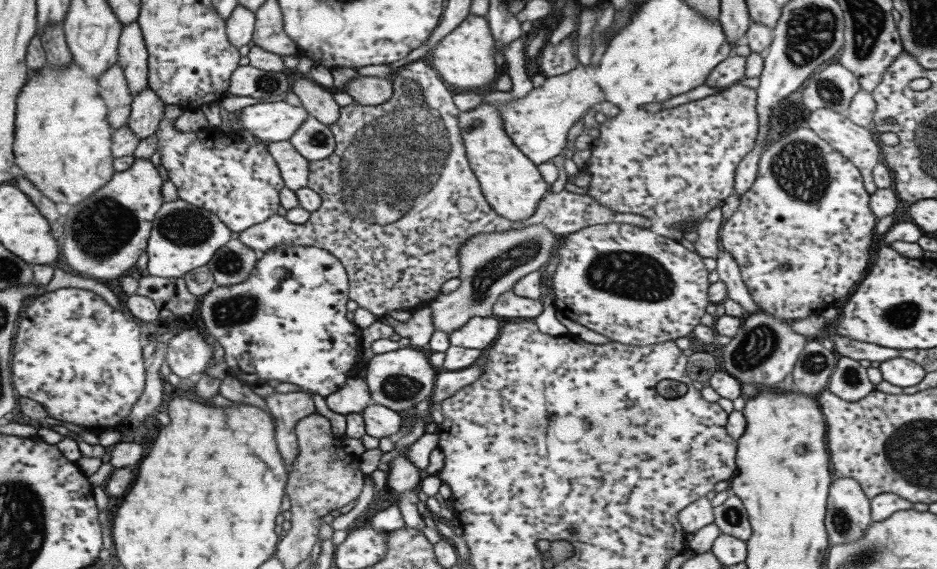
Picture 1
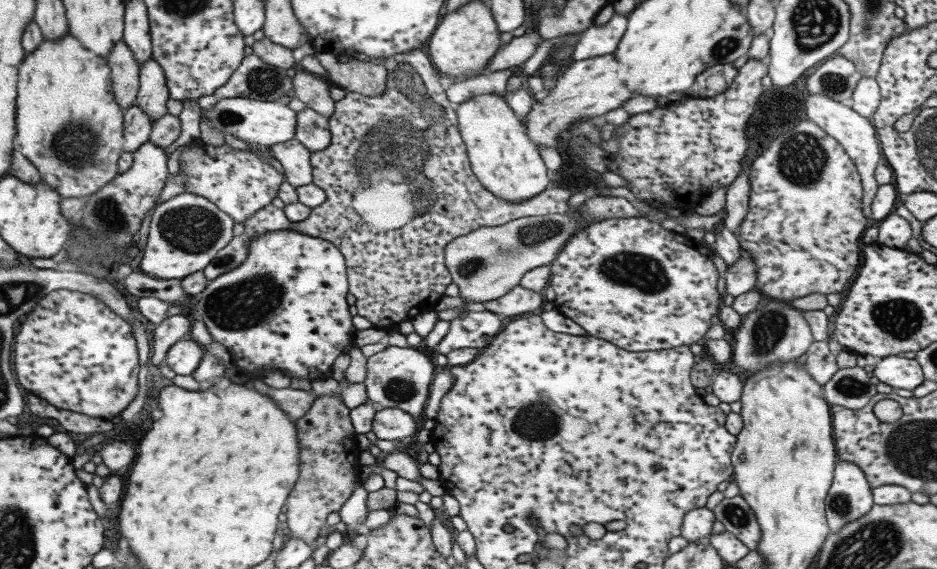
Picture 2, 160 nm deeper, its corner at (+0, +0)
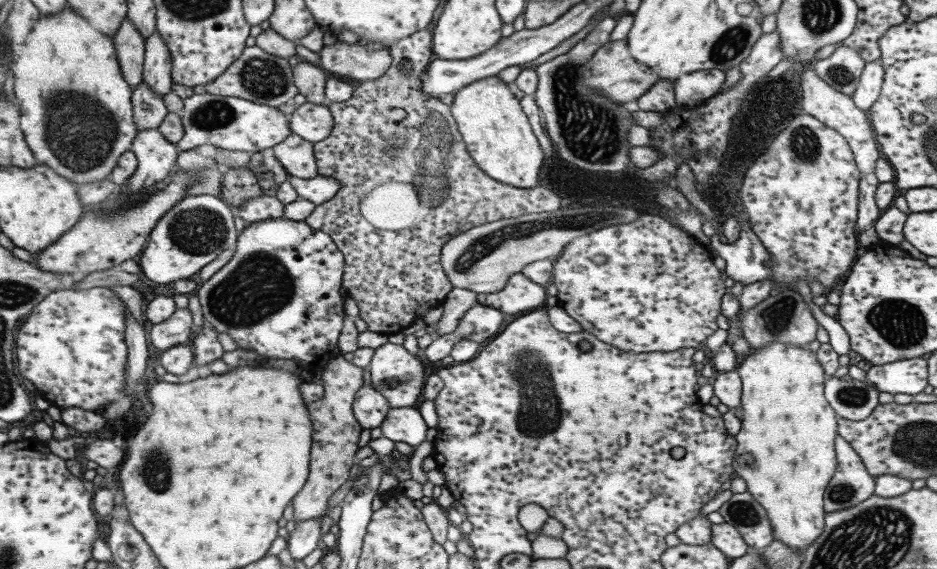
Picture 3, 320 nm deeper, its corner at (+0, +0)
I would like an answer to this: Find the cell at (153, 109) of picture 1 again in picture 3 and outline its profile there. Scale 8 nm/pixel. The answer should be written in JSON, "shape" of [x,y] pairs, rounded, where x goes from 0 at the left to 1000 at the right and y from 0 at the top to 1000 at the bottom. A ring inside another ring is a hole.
{"shape":[[[163,54],[154,70],[154,100],[152,112],[152,144],[164,163],[174,169],[182,160],[181,135],[182,100],[172,62]]]}

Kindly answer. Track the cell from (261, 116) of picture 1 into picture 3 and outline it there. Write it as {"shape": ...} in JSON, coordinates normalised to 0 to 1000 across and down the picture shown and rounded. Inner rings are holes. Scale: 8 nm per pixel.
{"shape":[[[221,162],[206,163],[194,176],[191,202],[195,237],[188,255],[193,265],[208,260],[213,253],[225,253],[238,264],[273,269],[292,258],[311,236],[307,204],[302,202],[295,188],[272,183],[253,170],[232,169]]]}

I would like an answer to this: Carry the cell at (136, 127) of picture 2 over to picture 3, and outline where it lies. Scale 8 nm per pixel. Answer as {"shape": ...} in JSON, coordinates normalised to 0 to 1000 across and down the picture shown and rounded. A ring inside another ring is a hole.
{"shape":[[[153,144],[142,155],[138,178],[140,178],[140,209],[146,234],[168,225],[179,199],[173,169],[164,163]]]}

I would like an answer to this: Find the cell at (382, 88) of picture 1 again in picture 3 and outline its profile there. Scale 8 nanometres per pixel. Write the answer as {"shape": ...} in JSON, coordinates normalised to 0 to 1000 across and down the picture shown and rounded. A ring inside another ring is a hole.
{"shape":[[[361,70],[351,81],[345,79],[339,90],[339,102],[338,116],[350,132],[383,144],[403,139],[415,120],[418,104],[414,81],[408,81],[406,88],[394,90],[391,79],[385,79],[381,74],[369,77]]]}

